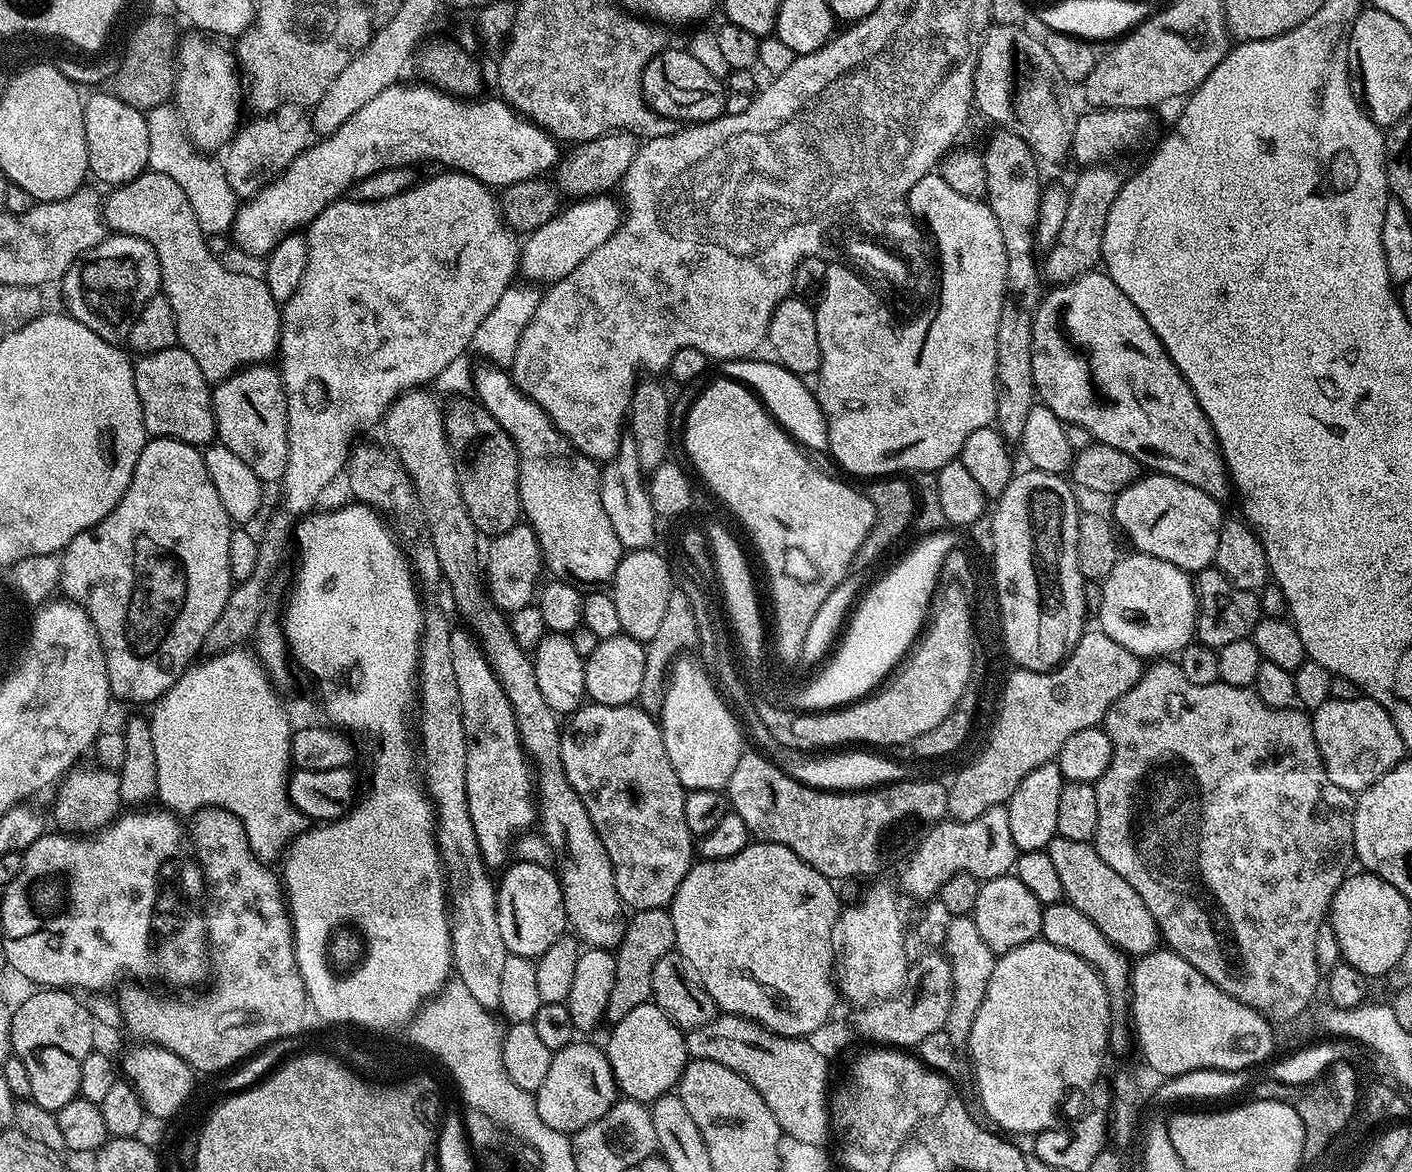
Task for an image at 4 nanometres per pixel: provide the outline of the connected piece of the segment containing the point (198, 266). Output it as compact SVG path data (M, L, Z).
M146 170L138 178L134 178L129 184L121 184L113 187L109 196L106 196L106 203L103 205L104 219L107 227L113 233L122 236L137 236L142 238L150 247L156 251L156 257L160 263L160 283L162 285L162 294L170 302L170 306L174 306L176 325L178 326L178 334L176 335L179 347L184 348L190 358L194 358L194 362L198 362L198 370L202 370L202 374L210 382L219 382L232 375L233 372L249 365L255 364L263 359L262 352L275 353L280 347L280 325L282 323L281 305L272 297L270 290L265 286L263 279L259 275L247 276L244 272L231 272L226 265L220 264L220 260L214 253L208 249L209 241L206 239L204 231L200 228L198 218L194 214L194 206L190 206L190 198L186 198L186 193L182 191L182 186L178 186L178 182L174 182L174 178L166 178L166 174Z

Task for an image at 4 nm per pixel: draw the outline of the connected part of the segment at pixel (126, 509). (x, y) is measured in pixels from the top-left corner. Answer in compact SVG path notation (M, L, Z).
M152 438L145 443L134 474L130 478L130 486L126 494L122 494L118 506L114 506L114 510L110 510L110 514L106 514L102 522L78 534L64 549L60 556L62 574L59 591L72 603L84 608L94 622L96 632L100 636L100 644L104 648L104 660L108 664L108 681L115 699L133 700L136 704L151 705L172 688L177 678L197 659L196 651L199 653L203 649L206 634L210 634L210 626L218 622L218 614L222 614L228 595L232 593L234 587L230 574L230 534L233 527L226 510L222 510L222 501L218 498L218 490L214 490L214 482L210 482L210 474L206 474L201 449L195 444L187 444L181 440Z

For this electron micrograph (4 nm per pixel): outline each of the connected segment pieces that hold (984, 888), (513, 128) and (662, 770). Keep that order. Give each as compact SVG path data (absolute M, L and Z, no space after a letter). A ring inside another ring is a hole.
M1009 874L981 883L974 919L978 934L982 934L986 946L990 946L994 953L1003 954L1012 948L1029 944L1040 936L1043 913L1044 908L1040 900L1034 898L1030 890L1026 890L1024 883L1015 874Z
M427 82L404 83L392 84L382 90L382 94L370 98L370 102L366 102L366 106L358 110L358 114L346 118L346 122L342 122L342 126L338 126L334 134L317 139L297 154L294 162L290 162L290 166L279 176L269 180L262 191L237 207L236 220L233 221L230 232L231 235L236 235L237 242L246 251L263 257L284 236L291 236L311 224L315 216L322 214L328 204L341 199L356 181L364 180L387 168L416 166L419 160L437 160L445 169L466 172L493 190L503 190L514 182L534 180L551 173L562 159L561 145L556 137L515 108L511 108L503 98L461 98Z
M588 702L571 713L569 720L572 721L566 724L560 737L564 777L570 782L570 786L576 791L578 798L588 811L590 822L594 824L594 830L602 838L602 846L606 846L606 854L610 854L610 862L614 870L614 882L621 901L632 910L668 908L678 890L678 886L682 886L682 878L686 878L686 874L691 870L694 863L694 837L691 830L686 826L686 810L684 809L686 789L684 783L678 778L678 774L674 774L674 766L670 766L670 758L666 754L664 735L660 732L659 723L654 719L651 711L645 710L635 703L623 704L622 706L606 706L605 704ZM592 752L596 752L597 760L597 764L593 768Z

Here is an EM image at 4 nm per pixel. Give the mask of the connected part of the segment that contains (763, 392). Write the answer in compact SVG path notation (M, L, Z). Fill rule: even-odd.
M745 358L743 360L728 360L721 363L721 375L727 379L743 384L757 395L760 402L764 405L768 412L772 414L773 419L787 432L796 442L809 451L822 450L824 452L829 449L829 430L828 423L825 420L825 414L821 410L820 403L816 400L815 393L805 385L807 384L801 377L794 375L792 371L786 370L777 361L756 360L760 358Z

